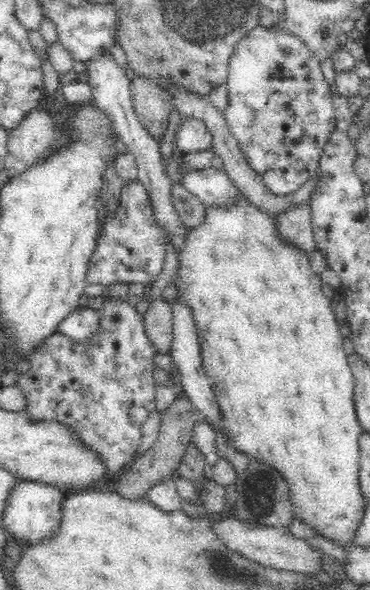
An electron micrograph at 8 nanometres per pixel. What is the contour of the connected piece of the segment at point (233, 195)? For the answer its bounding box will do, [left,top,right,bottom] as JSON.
[182,166,245,208]

